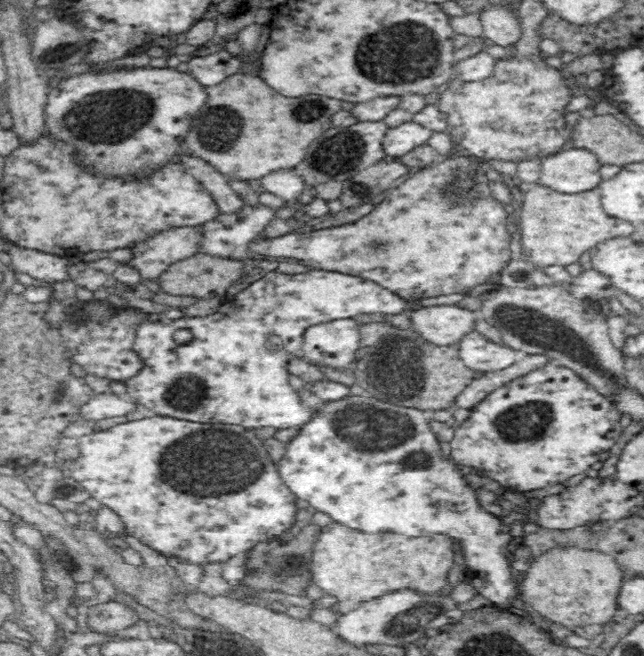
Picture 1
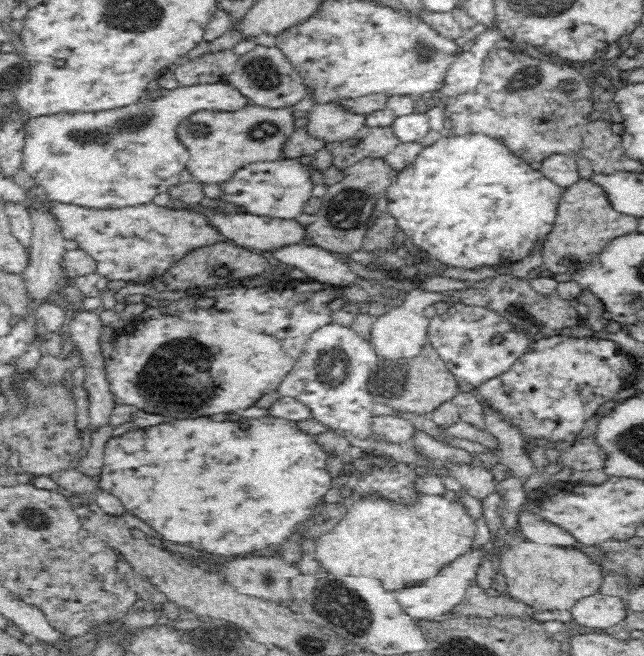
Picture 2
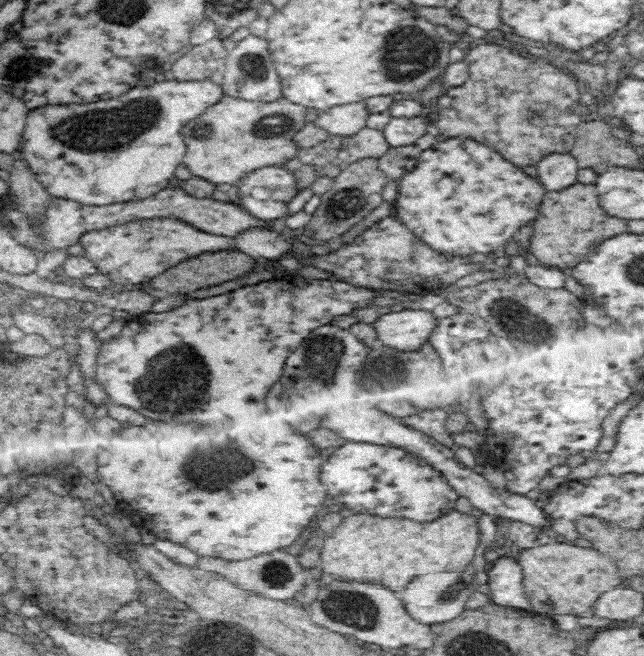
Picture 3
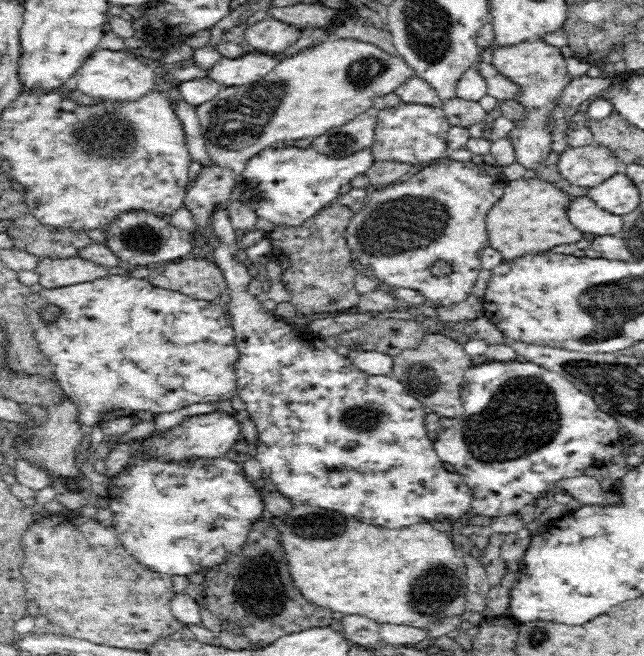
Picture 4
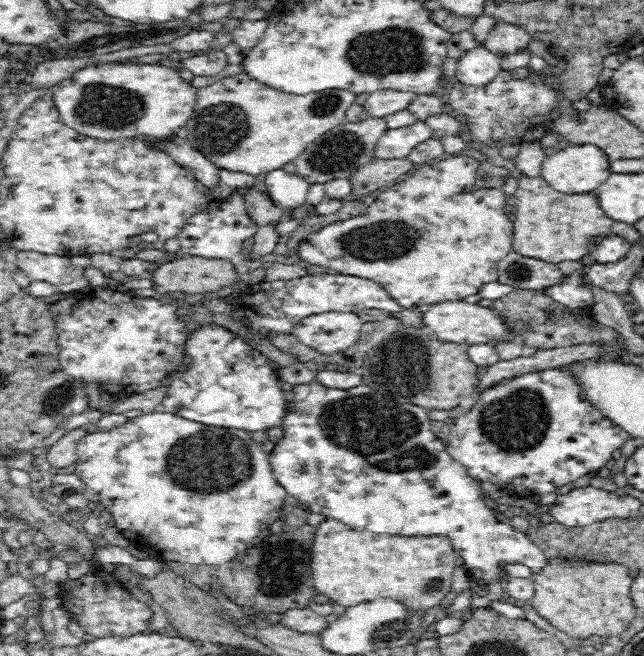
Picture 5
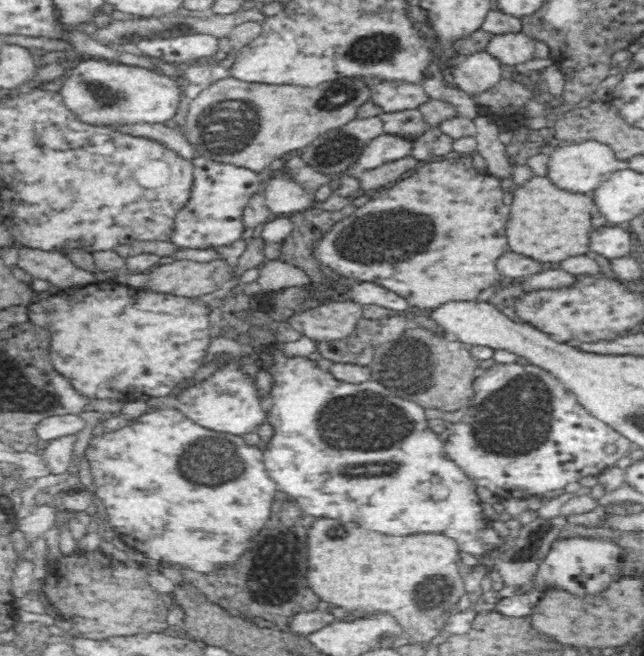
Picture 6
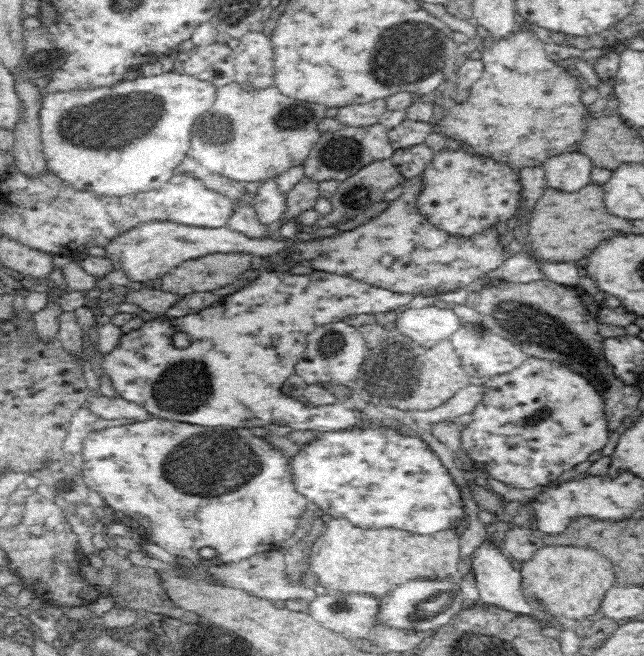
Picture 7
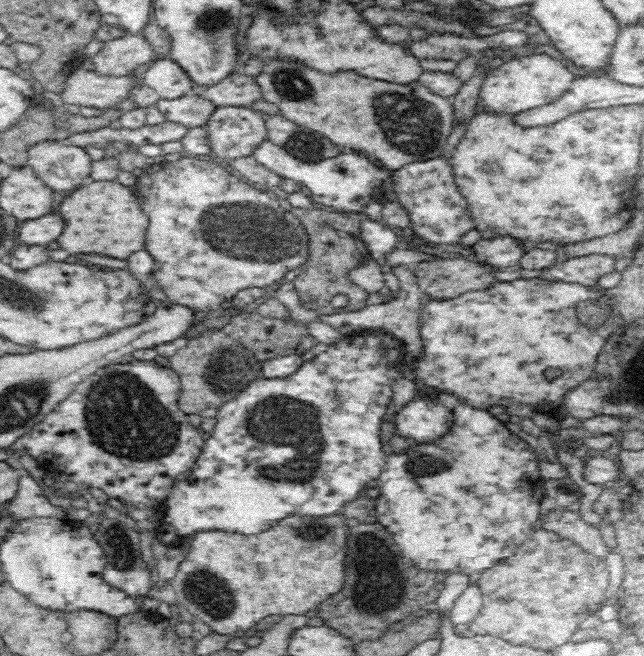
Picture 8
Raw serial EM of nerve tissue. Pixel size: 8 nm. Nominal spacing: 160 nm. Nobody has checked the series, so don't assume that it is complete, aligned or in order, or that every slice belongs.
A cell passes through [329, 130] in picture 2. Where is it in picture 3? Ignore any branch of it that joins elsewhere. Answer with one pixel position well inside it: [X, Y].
[347, 120]

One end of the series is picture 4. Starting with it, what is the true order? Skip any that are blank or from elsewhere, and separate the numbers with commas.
4, 8, 6, 5, 1, 7, 3, 2

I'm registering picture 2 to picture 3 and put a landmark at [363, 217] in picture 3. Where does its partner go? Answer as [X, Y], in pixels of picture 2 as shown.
[370, 216]

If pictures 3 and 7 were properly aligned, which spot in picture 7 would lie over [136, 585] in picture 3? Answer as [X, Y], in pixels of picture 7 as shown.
[129, 586]

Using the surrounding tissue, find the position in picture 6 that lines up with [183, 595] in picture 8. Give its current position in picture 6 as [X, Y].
[460, 595]

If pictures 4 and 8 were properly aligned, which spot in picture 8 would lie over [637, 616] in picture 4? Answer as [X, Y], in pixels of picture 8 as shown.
[6, 616]

